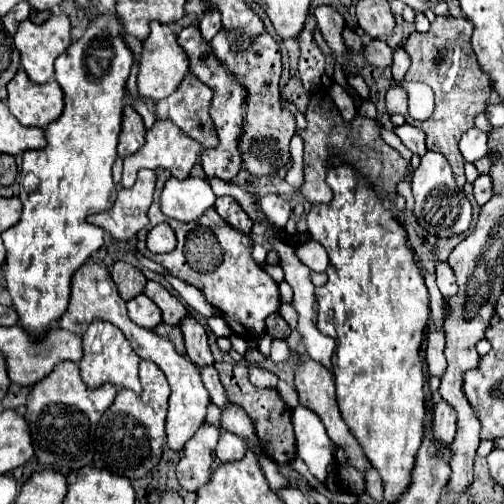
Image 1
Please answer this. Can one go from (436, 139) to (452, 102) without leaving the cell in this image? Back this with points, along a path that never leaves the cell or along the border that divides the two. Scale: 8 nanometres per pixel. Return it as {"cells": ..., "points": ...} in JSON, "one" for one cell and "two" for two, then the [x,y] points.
{"cells":"one","points":[[449,122]]}

